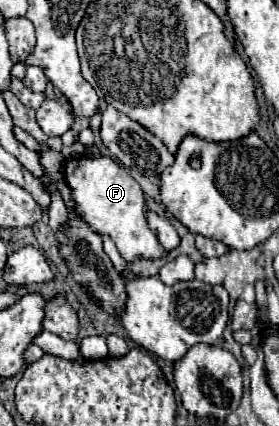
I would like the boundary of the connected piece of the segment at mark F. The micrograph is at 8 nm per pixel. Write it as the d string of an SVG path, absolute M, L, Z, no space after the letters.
M80 158L72 168L64 172L64 180L72 188L76 196L76 204L80 204L80 212L84 212L84 220L96 228L96 232L110 236L120 252L120 256L128 262L136 262L142 258L158 260L164 256L164 248L152 234L144 214L144 196L138 182L112 158Z

